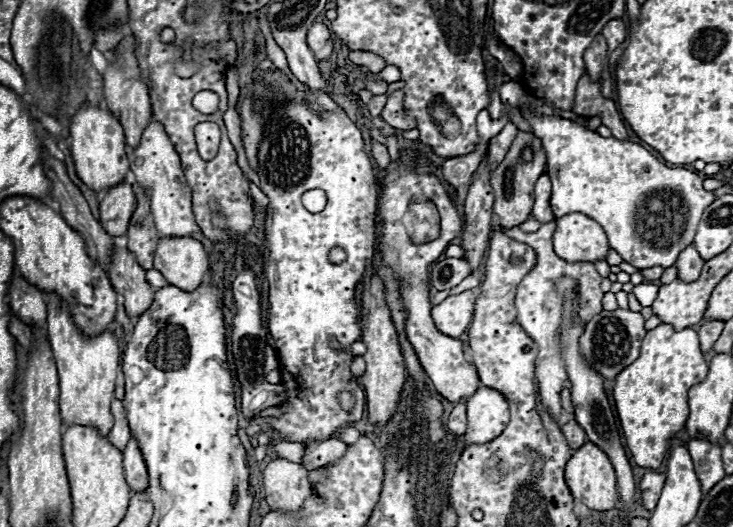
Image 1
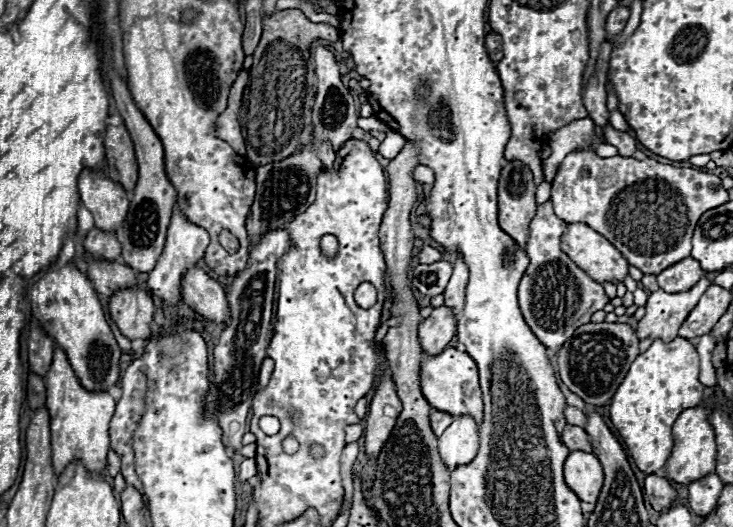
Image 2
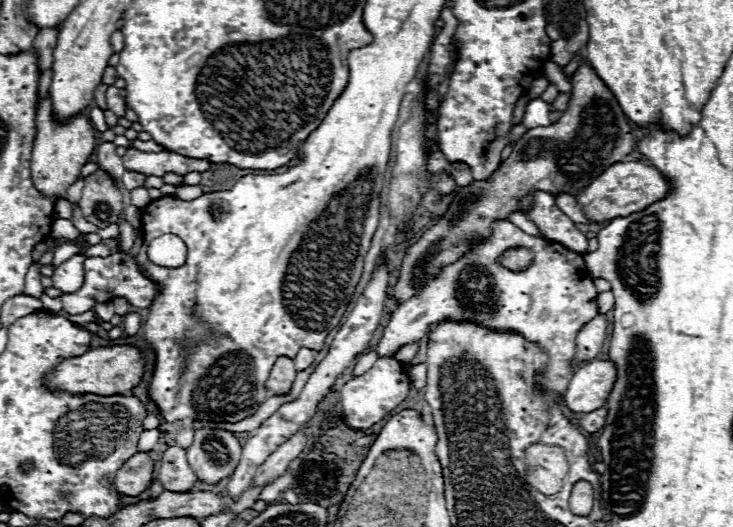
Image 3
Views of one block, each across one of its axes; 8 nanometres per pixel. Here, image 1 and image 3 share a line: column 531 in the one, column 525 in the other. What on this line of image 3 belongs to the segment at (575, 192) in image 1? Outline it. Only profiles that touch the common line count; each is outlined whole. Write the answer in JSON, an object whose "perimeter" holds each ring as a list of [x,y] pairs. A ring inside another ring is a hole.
{"perimeter":[[[542,98],[532,100],[532,102],[526,106],[526,112],[524,112],[522,122],[526,124],[526,128],[548,126],[548,124],[550,124],[550,120],[548,120],[548,104],[546,104]]]}

